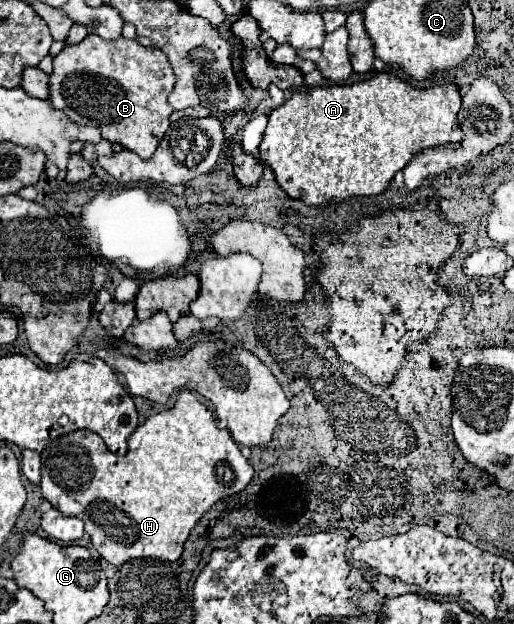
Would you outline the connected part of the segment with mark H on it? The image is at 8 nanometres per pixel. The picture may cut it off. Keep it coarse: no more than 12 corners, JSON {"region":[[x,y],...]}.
{"region":[[180,391],[122,457],[42,451],[42,495],[112,565],[178,561],[254,469]]}

